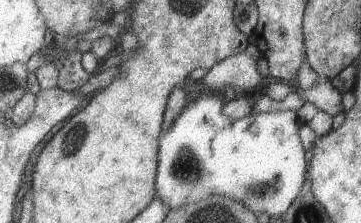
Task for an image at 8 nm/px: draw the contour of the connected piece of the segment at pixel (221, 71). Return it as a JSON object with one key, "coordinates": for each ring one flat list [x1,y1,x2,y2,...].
{"coordinates":[[249,52,227,57,218,65,214,65,212,69,207,70,202,77,203,83,212,90,231,87,242,93,257,93,266,84,267,76,259,73,256,58]]}

